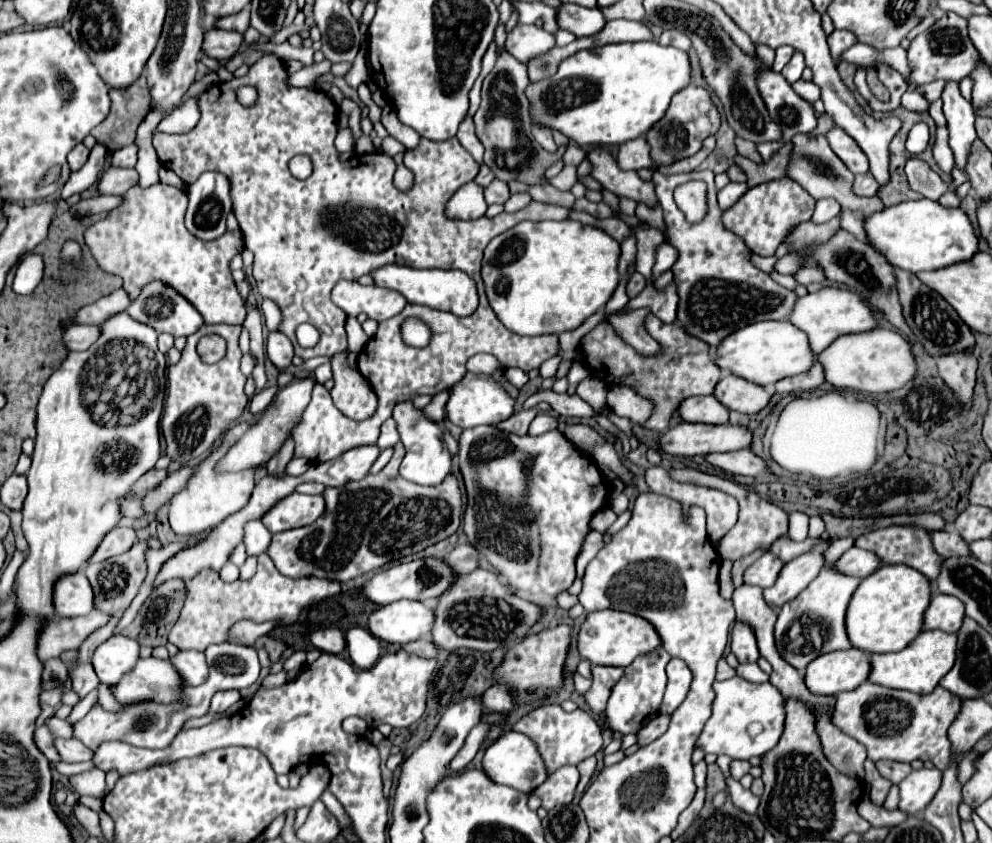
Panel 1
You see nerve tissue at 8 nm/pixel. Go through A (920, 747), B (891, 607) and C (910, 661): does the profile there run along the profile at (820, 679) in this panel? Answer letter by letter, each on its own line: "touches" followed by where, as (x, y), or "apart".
A: touches (851, 689)
B: touches (861, 649)
C: touches (870, 667)

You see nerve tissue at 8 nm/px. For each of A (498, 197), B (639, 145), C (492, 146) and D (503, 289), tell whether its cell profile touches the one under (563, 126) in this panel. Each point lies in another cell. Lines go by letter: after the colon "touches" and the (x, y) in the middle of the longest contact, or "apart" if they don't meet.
A: apart
B: touches (629, 139)
C: touches (528, 103)
D: apart

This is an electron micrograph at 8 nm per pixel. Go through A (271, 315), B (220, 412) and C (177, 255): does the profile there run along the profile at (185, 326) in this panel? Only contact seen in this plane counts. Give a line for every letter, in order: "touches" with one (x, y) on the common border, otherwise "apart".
A: apart
B: touches (195, 331)
C: touches (176, 291)

